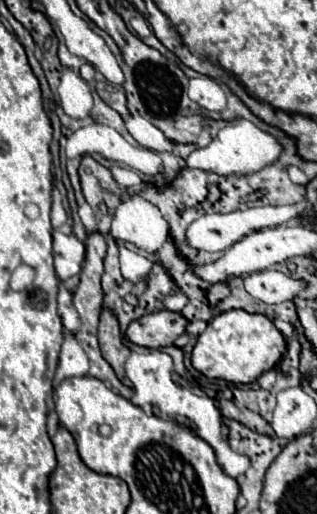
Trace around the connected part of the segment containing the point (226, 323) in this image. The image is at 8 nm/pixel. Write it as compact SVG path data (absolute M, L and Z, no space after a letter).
M232 309L218 313L208 321L204 333L200 333L194 351L192 365L196 371L210 379L224 379L236 385L254 383L264 371L272 369L286 353L286 341L282 333L266 315L246 313L244 309Z

